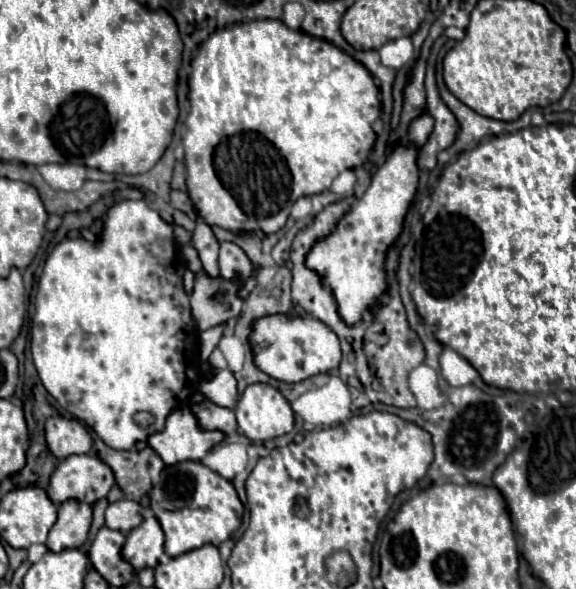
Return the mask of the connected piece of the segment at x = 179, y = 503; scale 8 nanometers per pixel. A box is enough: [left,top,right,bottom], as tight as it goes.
[150,460,244,556]

